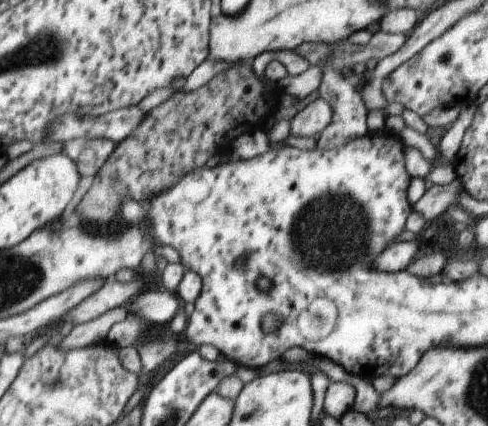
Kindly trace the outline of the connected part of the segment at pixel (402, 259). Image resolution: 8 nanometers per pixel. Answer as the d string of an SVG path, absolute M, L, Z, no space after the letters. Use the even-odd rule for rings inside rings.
M418 238L408 240L407 242L396 242L390 245L388 249L384 249L374 261L372 267L376 271L384 271L384 273L392 273L406 270L414 260L418 252Z

